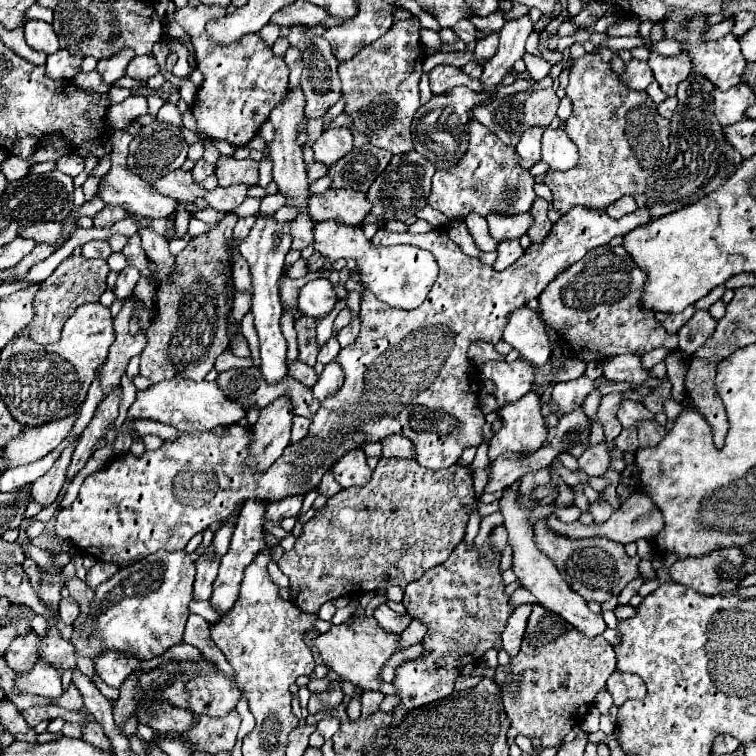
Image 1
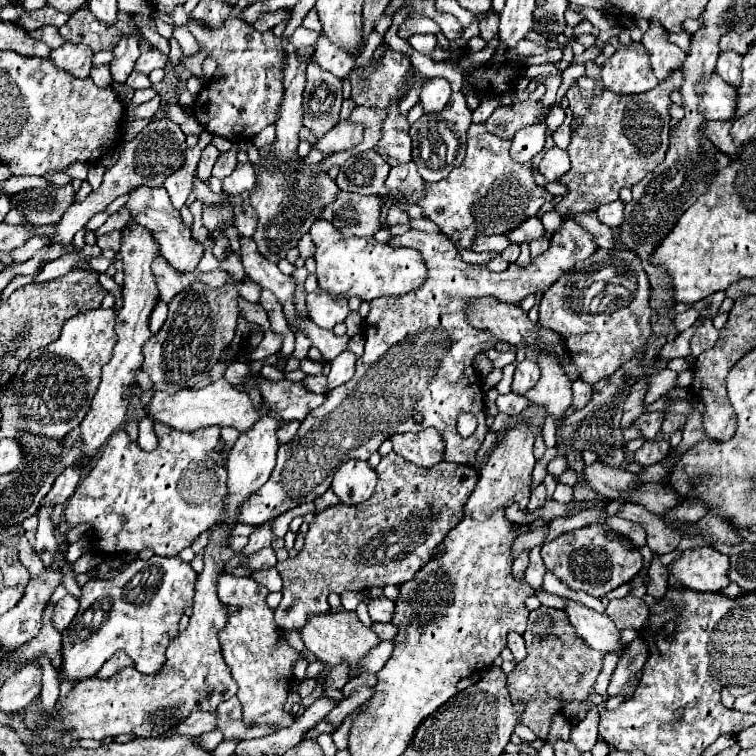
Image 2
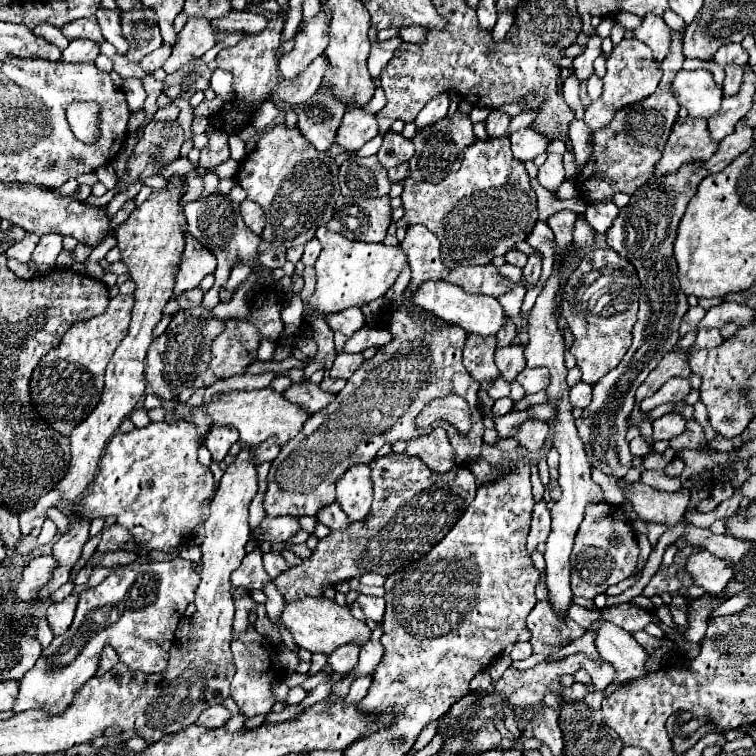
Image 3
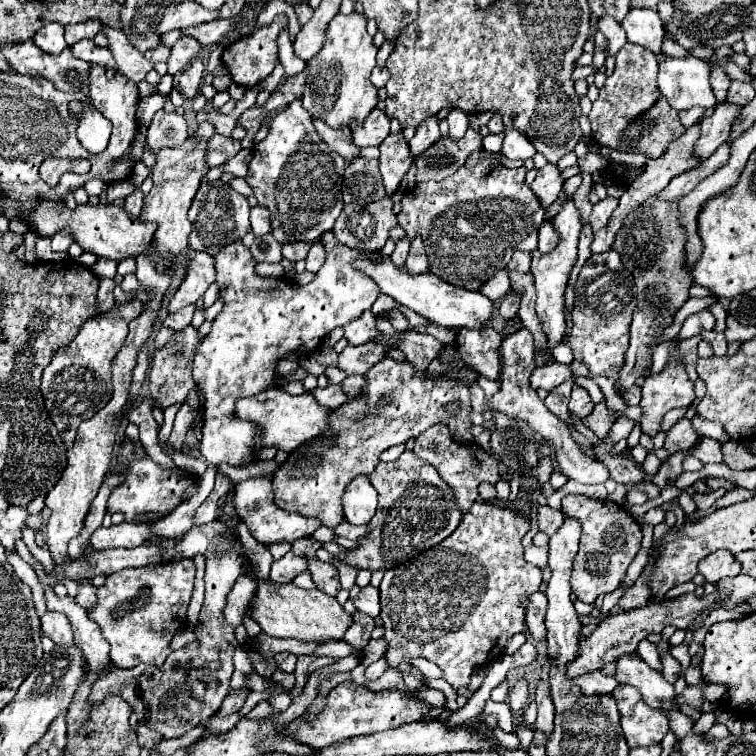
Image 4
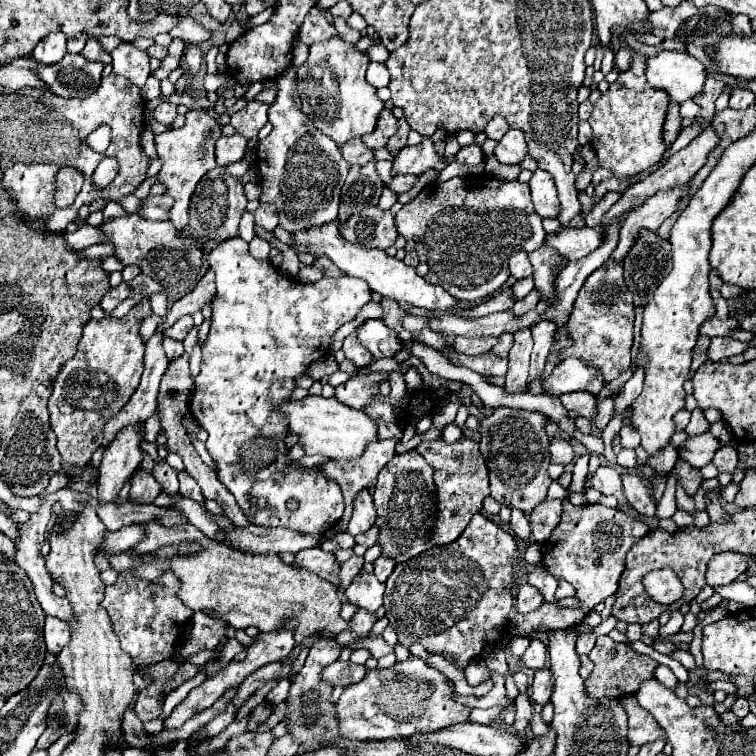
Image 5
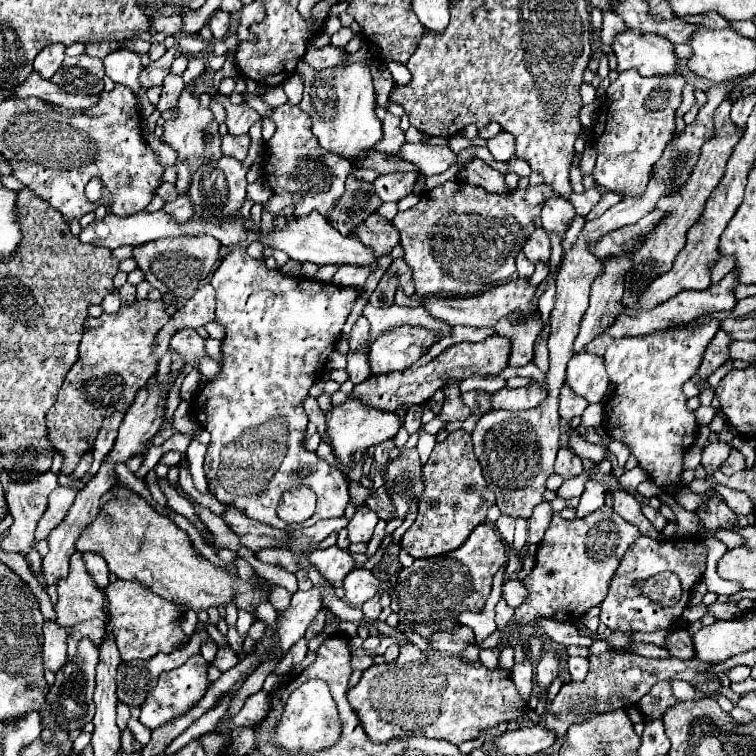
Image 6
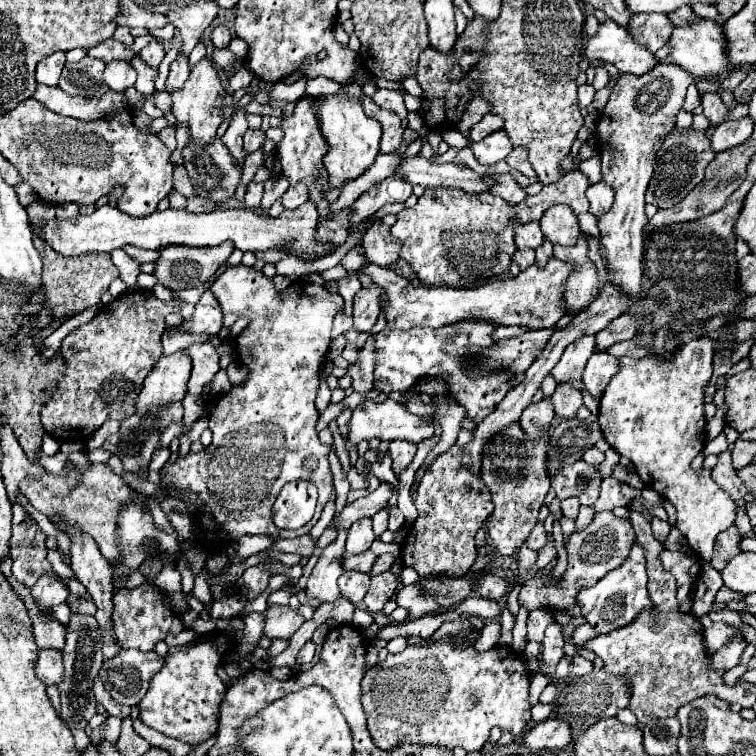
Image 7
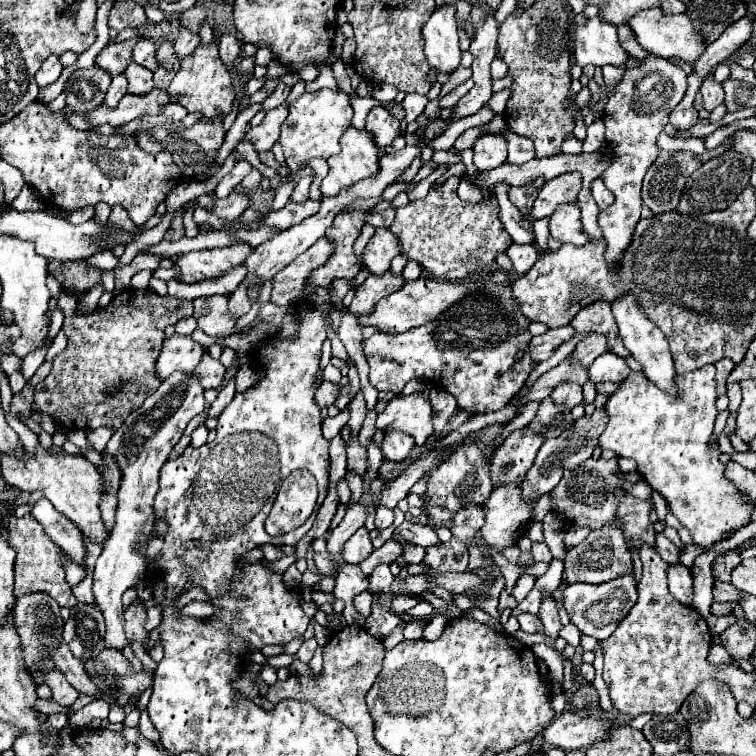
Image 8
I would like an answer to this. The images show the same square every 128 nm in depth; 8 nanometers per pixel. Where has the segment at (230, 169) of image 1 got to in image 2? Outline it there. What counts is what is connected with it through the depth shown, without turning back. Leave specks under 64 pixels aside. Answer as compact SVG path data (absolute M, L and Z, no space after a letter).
M244 162L244 164L238 164L236 170L222 180L224 184L224 192L228 196L238 196L240 192L248 192L256 186L256 172L254 172L254 164L250 162Z

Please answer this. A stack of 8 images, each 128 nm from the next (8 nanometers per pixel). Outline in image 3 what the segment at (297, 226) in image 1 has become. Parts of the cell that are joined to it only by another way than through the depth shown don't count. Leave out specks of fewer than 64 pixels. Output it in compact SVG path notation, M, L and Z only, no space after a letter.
M314 238L314 240L310 240L310 242L306 244L306 248L304 248L304 256L302 256L302 262L304 262L306 266L312 266L312 264L316 262L318 254L320 254L320 242Z

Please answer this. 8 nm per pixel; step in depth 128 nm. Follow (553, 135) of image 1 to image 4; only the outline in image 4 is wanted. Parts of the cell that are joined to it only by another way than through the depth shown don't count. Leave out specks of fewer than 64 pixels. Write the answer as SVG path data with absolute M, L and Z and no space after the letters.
M546 164L544 168L538 170L534 182L530 184L532 192L536 194L536 198L540 200L542 208L548 208L550 204L554 204L558 200L558 194L562 190L562 176L560 176L560 170L558 166L552 166L552 164Z

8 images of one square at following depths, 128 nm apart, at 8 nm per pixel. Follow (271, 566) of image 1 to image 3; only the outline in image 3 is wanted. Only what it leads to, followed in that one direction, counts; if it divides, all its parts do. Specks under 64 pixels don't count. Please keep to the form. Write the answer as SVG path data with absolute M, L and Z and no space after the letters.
M254 550L252 554L246 554L240 568L232 574L232 588L262 590L264 582L270 582L270 576L262 566L262 552Z

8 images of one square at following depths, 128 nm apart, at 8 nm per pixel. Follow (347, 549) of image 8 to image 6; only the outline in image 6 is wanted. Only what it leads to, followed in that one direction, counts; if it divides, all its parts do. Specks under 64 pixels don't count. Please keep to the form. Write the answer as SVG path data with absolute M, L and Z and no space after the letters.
M358 506L354 518L352 518L350 524L346 526L346 530L348 530L348 540L350 540L350 542L364 542L364 544L370 542L376 522L378 522L376 512L372 512L372 510L366 508L366 506Z

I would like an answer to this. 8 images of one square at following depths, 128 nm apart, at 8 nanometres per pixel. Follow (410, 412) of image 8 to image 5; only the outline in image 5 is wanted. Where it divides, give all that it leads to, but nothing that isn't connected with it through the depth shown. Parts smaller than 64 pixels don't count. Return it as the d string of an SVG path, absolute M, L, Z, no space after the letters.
M308 396L300 402L282 404L286 418L290 420L290 432L300 434L300 444L306 448L306 454L324 454L332 460L354 460L358 458L370 440L376 440L378 426L364 410L354 410L336 398Z

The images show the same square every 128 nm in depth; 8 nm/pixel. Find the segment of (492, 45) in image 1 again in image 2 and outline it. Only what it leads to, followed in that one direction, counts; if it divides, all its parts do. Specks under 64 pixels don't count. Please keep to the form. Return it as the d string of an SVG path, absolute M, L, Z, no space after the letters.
M488 10L488 14L480 20L480 36L490 42L498 32L498 14L494 10Z

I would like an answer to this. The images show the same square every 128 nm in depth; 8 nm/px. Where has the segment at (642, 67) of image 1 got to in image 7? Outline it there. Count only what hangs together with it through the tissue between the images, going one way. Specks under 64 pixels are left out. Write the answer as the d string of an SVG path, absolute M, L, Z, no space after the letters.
M658 62L654 70L642 76L622 74L597 125L602 182L614 190L612 208L598 220L600 244L606 250L610 284L616 286L630 304L638 304L648 294L648 290L642 290L642 230L648 222L644 214L644 192L654 172L656 152L666 134L674 130L676 114L680 112L692 82L694 76L672 62Z

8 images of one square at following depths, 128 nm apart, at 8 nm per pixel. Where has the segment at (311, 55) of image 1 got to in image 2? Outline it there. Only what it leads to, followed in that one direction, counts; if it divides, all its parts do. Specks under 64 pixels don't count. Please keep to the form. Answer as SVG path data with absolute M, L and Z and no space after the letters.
M314 62L308 66L308 80L302 102L302 124L320 140L338 124L342 106L342 80L322 72Z

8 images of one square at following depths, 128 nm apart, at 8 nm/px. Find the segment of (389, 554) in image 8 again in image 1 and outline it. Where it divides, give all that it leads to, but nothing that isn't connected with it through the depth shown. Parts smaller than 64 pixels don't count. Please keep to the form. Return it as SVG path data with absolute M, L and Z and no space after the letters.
M246 502L240 516L238 516L238 522L236 522L236 528L234 528L234 536L232 536L232 542L230 542L230 550L222 556L220 560L220 570L218 570L218 578L214 582L214 592L212 592L212 606L222 610L222 612L228 612L232 606L234 606L234 600L238 598L238 584L242 582L242 576L244 576L244 570L246 566L250 566L250 562L254 562L254 558L266 550L266 542L264 542L264 536L262 536L262 516L264 516L264 510L266 506L262 506L262 502Z

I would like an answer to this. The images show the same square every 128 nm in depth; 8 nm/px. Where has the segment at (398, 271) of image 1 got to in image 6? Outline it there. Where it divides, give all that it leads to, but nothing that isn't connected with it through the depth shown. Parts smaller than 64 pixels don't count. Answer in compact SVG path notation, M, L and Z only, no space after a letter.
M234 248L220 262L210 284L216 290L216 322L226 326L226 336L222 340L224 360L220 374L210 380L192 402L198 422L212 434L212 442L208 446L210 466L204 466L210 494L220 504L232 504L256 522L282 530L300 530L300 524L286 524L276 516L276 504L286 490L304 484L318 496L316 512L302 524L304 528L314 526L324 518L342 516L350 500L348 480L338 468L320 460L316 452L306 450L304 432L308 416L302 404L310 386L320 378L330 352L336 348L336 340L358 294L354 288L308 278L284 278L278 270L268 270L264 260L250 258L244 248Z

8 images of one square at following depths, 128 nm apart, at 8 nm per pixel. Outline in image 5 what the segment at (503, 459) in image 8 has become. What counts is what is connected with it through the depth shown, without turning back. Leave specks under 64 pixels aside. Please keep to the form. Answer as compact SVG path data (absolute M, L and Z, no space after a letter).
M538 322L538 324L532 328L534 348L532 348L528 388L532 386L534 380L540 378L540 374L542 374L542 370L544 370L544 364L546 364L546 358L548 358L548 352L550 352L550 346L552 346L552 342L554 342L554 332L556 332L554 322Z

